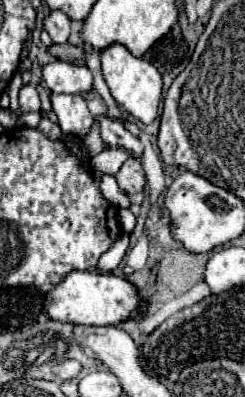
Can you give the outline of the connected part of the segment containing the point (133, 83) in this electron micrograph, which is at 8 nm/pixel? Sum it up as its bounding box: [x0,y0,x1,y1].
[99,45,163,125]

